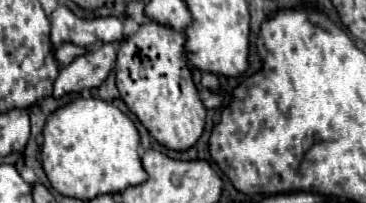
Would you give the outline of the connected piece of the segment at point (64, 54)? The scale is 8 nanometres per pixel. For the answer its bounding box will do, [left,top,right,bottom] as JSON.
[53,42,87,68]

